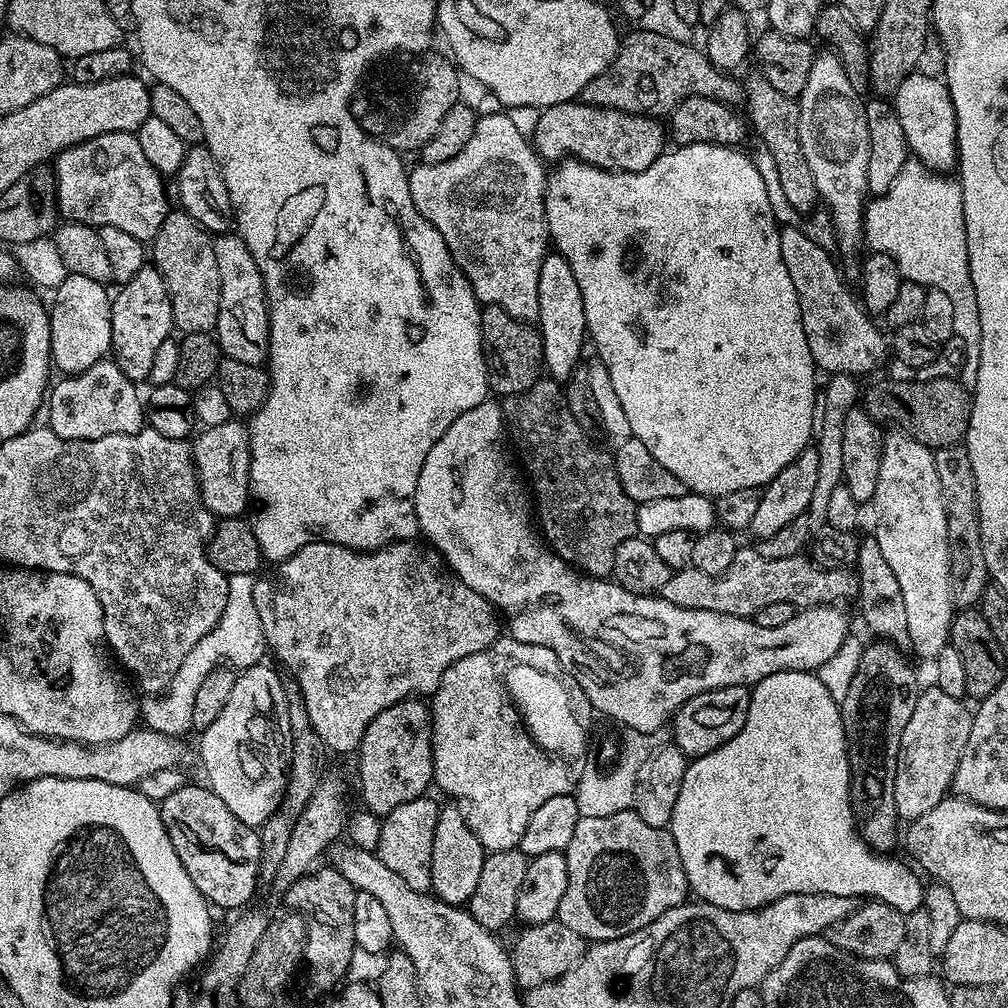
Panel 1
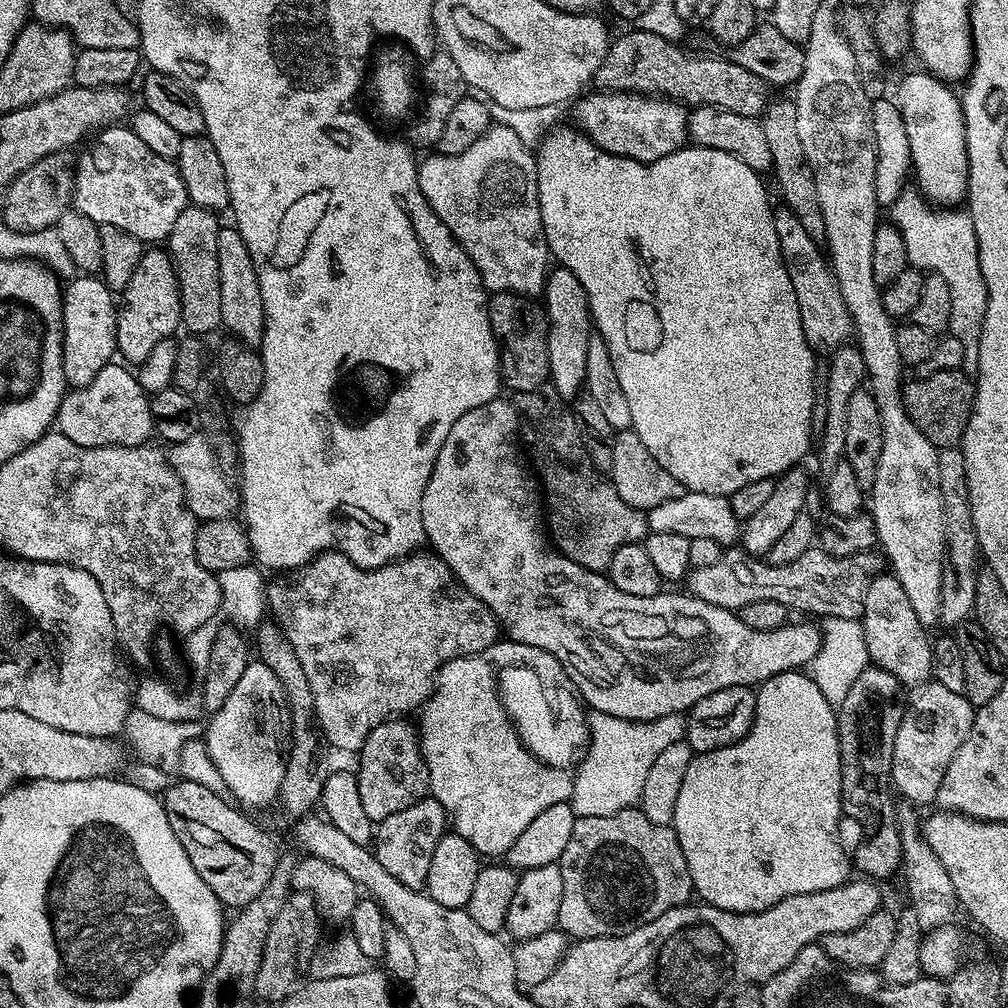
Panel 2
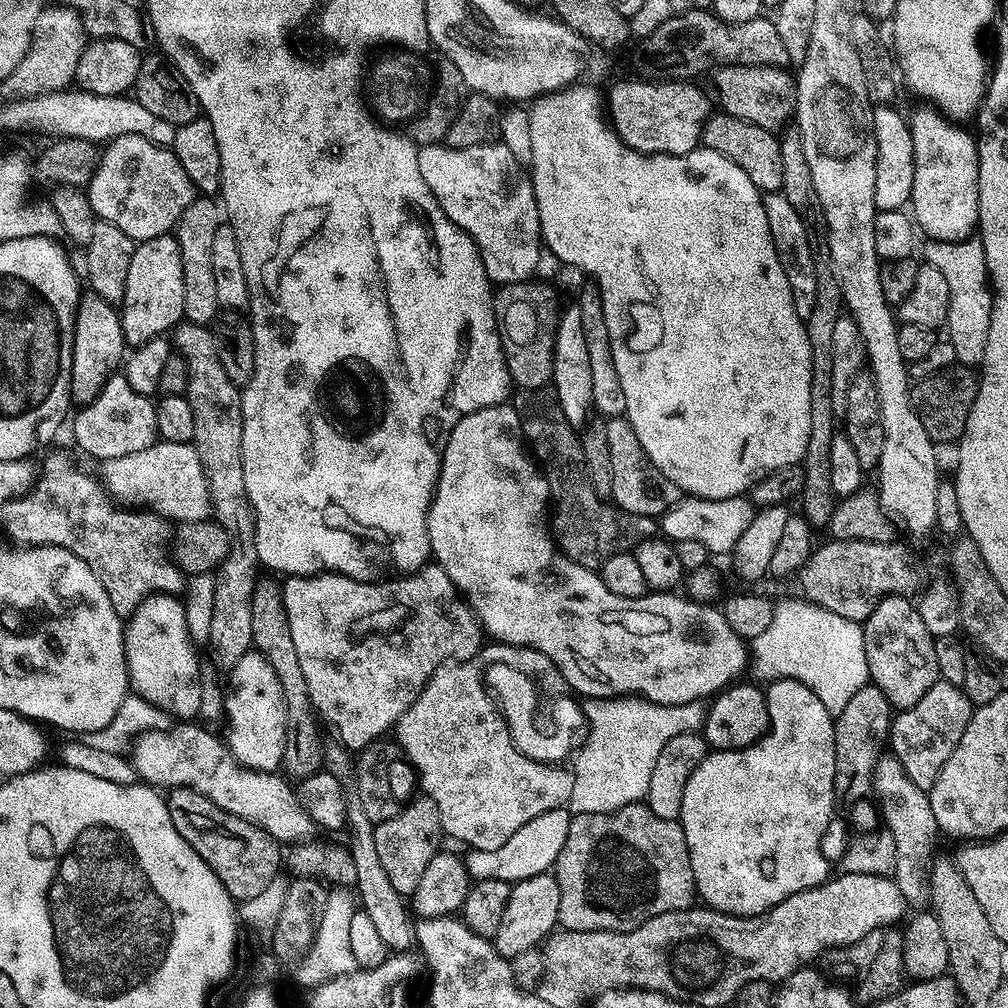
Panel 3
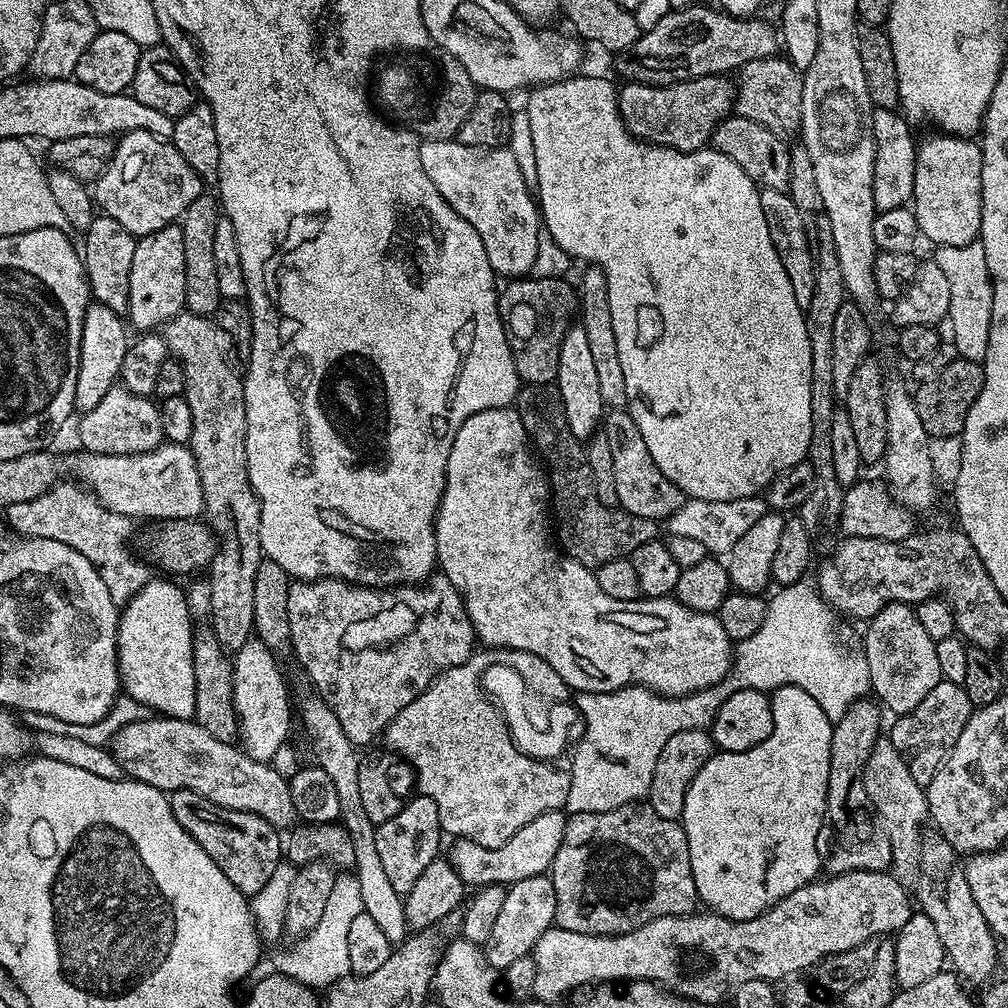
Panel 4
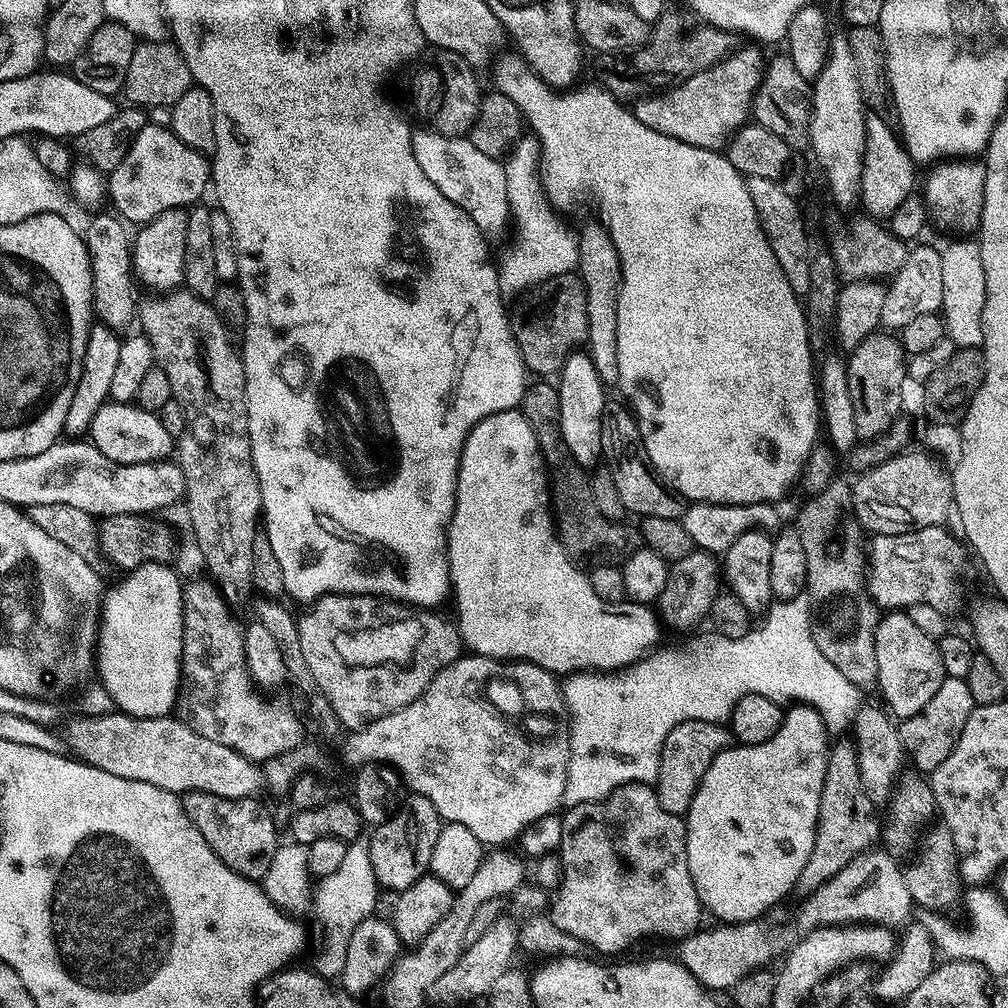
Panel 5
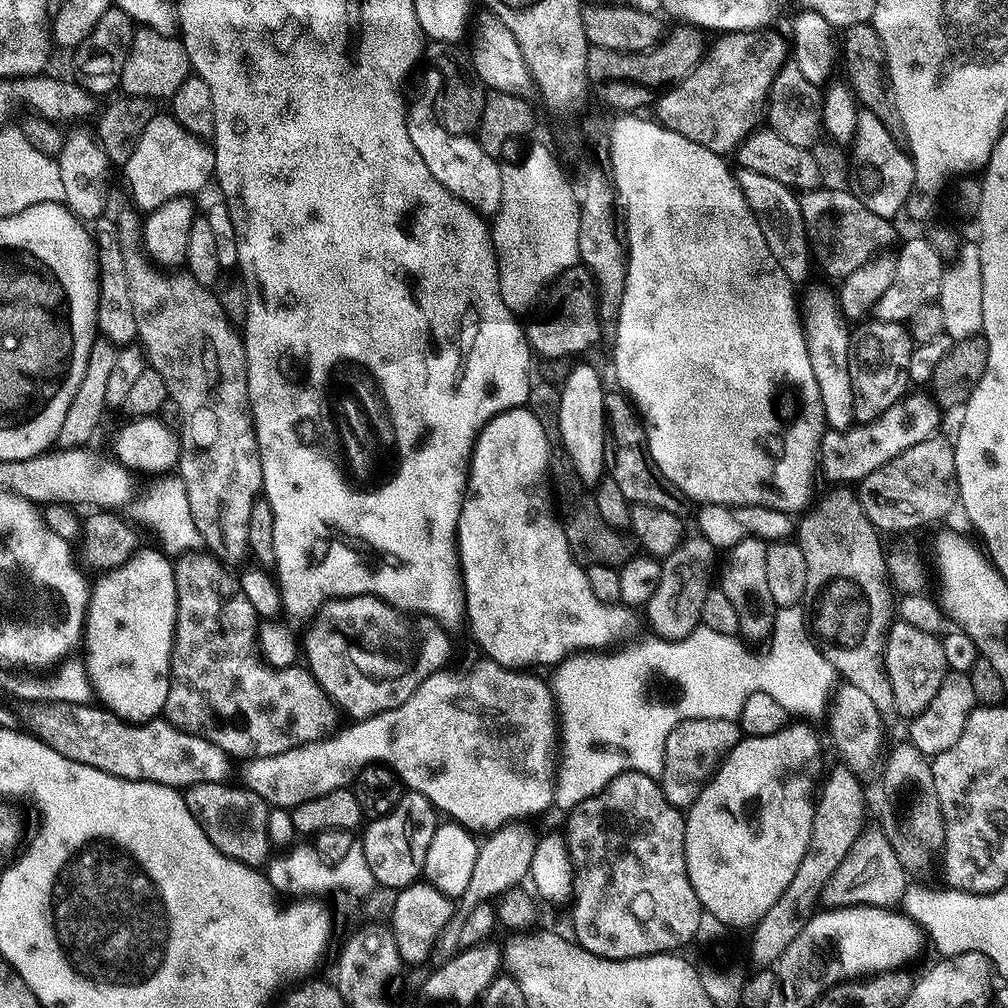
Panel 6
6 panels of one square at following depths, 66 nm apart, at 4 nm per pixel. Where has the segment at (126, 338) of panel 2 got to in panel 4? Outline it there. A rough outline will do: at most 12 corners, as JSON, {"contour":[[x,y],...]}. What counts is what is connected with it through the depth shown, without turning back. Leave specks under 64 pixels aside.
{"contour":[[179,223],[139,237],[126,320],[151,333],[185,311]]}

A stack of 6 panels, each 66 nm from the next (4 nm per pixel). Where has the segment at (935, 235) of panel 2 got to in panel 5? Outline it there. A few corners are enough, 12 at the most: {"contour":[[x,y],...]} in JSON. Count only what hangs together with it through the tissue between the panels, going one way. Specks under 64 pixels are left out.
{"contour":[[972,238],[943,245],[942,319],[957,349],[984,342],[986,270]]}

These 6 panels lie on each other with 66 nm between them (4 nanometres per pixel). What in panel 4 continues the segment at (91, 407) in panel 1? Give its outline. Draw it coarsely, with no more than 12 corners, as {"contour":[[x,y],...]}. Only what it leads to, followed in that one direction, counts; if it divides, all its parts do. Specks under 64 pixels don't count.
{"contour":[[123,386],[83,413],[85,452],[129,456],[164,440],[160,409]]}

